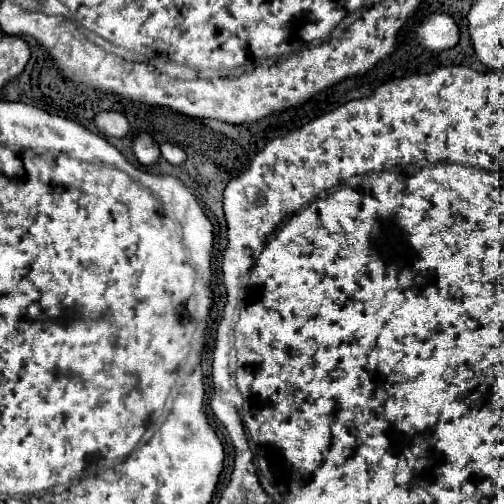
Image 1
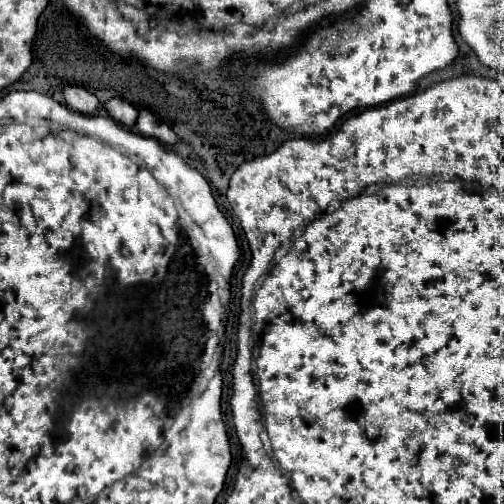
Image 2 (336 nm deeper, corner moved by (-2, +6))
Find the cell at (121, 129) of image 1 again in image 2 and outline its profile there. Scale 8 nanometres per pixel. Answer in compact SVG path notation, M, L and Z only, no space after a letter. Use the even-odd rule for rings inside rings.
M66 86L64 98L66 98L66 104L76 112L94 114L98 110L98 98L82 86Z

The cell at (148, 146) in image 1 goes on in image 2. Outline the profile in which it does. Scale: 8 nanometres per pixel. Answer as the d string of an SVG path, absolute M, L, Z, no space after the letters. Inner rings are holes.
M120 98L108 100L108 102L106 102L106 110L108 110L108 114L110 114L116 122L120 122L122 126L132 128L132 126L136 124L138 110L132 108L128 102L124 102L124 100L120 100Z

